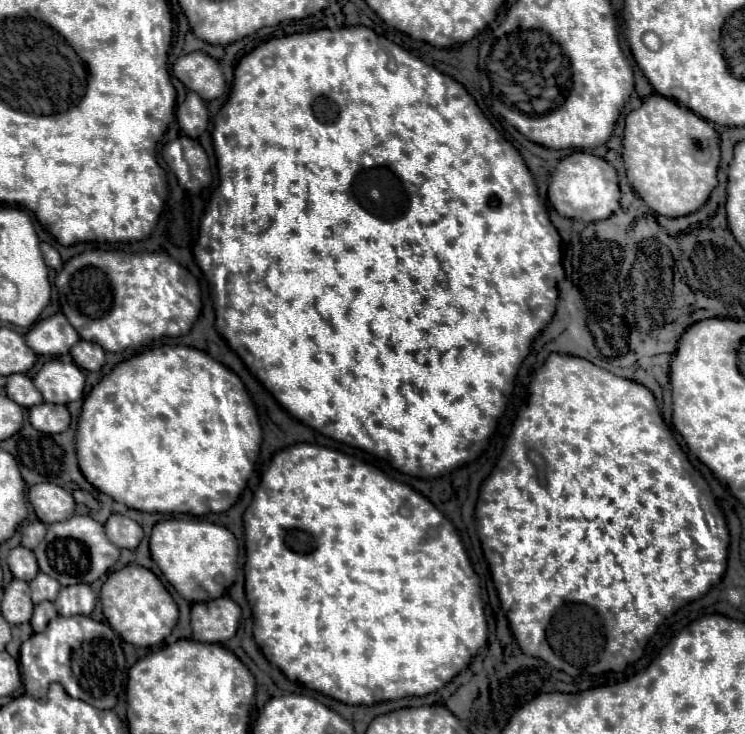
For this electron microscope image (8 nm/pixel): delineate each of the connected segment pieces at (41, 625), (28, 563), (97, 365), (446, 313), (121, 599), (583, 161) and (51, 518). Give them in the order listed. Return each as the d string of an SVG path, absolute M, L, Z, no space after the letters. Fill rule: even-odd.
M43 601L43 603L35 605L33 617L31 617L31 627L33 627L33 631L35 631L35 633L41 633L41 631L47 627L47 623L49 623L51 619L55 619L55 617L57 617L57 609L55 609L55 605L53 605L51 601Z
M23 545L9 551L7 563L9 563L9 569L11 569L13 577L23 579L23 581L31 581L39 573L39 565L35 561L33 551L23 547Z
M79 341L71 349L73 361L87 371L99 371L105 365L105 351L101 345L95 345L91 341Z
M341 27L335 31L333 29L319 29L319 31L309 31L309 33L296 33L271 38L239 61L227 101L223 105L223 109L219 111L219 115L215 117L213 147L215 147L220 182L208 202L203 219L201 219L199 241L193 249L193 255L195 255L197 265L201 267L201 271L208 279L213 293L215 293L215 327L217 331L227 339L231 349L243 359L243 363L249 367L249 371L285 407L285 411L289 411L301 423L313 427L315 431L319 431L319 433L323 433L335 441L341 441L341 443L347 443L351 447L359 447L363 451L369 451L369 453L385 459L395 469L399 469L407 475L429 479L429 477L443 475L451 469L457 469L469 461L475 461L479 457L479 453L485 449L487 439L489 439L499 415L505 411L507 399L513 391L515 375L521 367L521 361L529 353L531 341L543 331L543 327L551 321L551 317L555 313L555 305L557 305L558 300L557 280L555 278L564 276L565 272L561 261L559 233L553 227L553 223L549 221L547 209L537 195L537 187L533 183L533 177L531 177L523 157L519 155L519 151L507 139L503 139L497 133L497 129L487 121L487 117L477 107L475 99L467 93L467 89L459 81L437 71L433 65L427 65L425 61L421 61L419 57L415 57L413 53L405 51L403 47L399 47L395 43L393 45L379 45L379 43L391 43L391 41L387 37L377 35L369 27ZM391 63L395 63L395 71L389 69Z
M129 563L119 571L113 571L101 587L101 603L103 615L107 617L109 625L127 641L137 647L151 647L161 643L179 619L179 607L159 577L137 565Z
M575 151L559 161L555 167L551 185L549 185L549 201L557 209L559 215L581 221L601 221L613 215L619 209L619 185L617 171L601 157L585 151Z
M37 483L29 487L29 503L45 525L65 521L75 511L73 495L55 483Z

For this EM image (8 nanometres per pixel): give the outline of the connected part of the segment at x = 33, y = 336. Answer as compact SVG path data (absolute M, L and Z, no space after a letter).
M55 313L35 323L25 335L25 341L39 355L67 355L79 341L79 335L63 313Z

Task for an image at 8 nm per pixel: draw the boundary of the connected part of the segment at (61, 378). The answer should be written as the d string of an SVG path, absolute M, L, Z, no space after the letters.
M51 359L41 367L33 381L47 403L67 405L83 397L85 375L75 363Z

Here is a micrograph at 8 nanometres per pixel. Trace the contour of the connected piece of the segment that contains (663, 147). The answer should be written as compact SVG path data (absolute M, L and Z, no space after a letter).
M649 95L643 105L631 111L625 119L623 161L629 183L655 213L665 217L683 217L701 209L711 191L717 187L719 133L709 121L703 121L703 117L691 113L691 109L687 107L681 107L673 99L667 99L663 95Z

